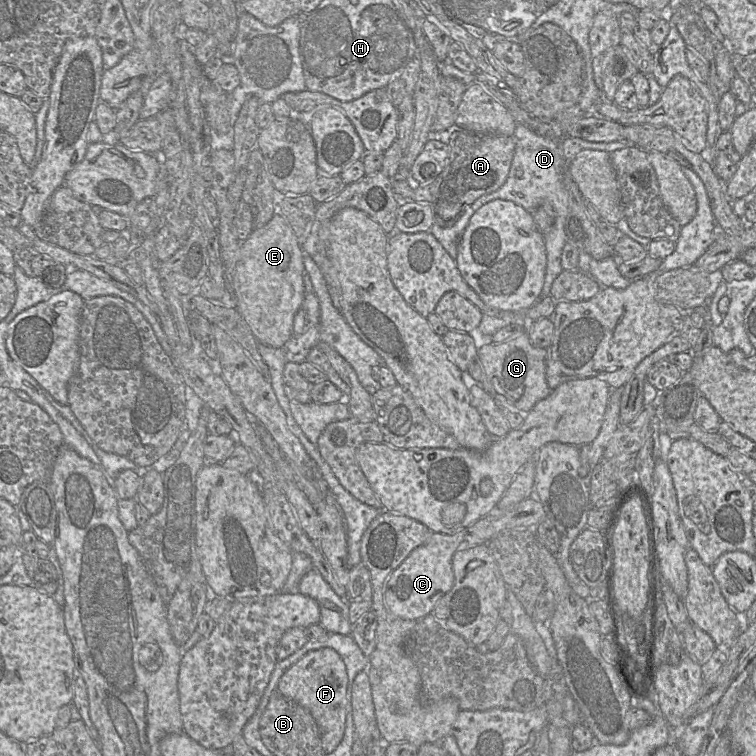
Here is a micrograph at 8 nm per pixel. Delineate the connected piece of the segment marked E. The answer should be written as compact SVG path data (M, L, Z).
M279 213L263 227L253 229L242 243L232 288L236 308L259 343L282 349L293 337L294 318L306 295L304 256L300 239Z

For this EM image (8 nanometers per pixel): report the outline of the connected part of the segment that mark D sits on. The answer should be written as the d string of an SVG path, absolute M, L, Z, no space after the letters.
M517 123L513 136L516 138L516 148L509 175L503 186L493 193L481 196L468 206L452 227L442 227L438 224L433 224L429 232L442 244L450 256L455 259L461 235L471 216L487 202L495 199L509 200L522 206L530 213L544 202L551 203L556 212L556 219L550 231L544 234L547 266L541 294L541 297L547 297L550 296L553 281L564 270L561 266L561 253L567 244L564 226L569 209L569 194L564 185L564 170L568 162L583 150L599 150L611 153L616 150L632 147L633 144L629 141L590 142L575 137L564 137L562 139L546 138L521 123Z

